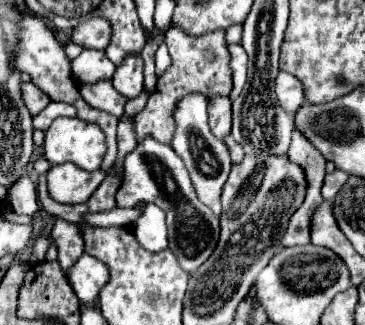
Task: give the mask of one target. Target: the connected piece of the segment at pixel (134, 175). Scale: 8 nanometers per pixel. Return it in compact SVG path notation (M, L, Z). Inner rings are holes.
M144 140L126 156L124 162L124 182L116 192L116 202L122 208L134 208L138 202L152 202L166 212L168 242L170 250L176 256L178 264L188 272L196 272L208 256L214 252L220 226L218 216L198 200L196 190L192 188L190 176L180 160L180 156L166 144L156 140Z

